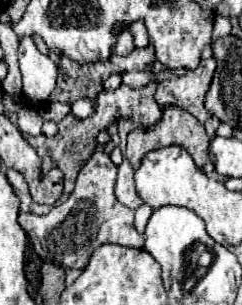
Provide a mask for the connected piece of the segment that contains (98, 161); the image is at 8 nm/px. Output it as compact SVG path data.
M101 149L83 165L75 181L75 191L63 203L53 207L47 215L19 213L19 225L31 239L35 253L43 259L59 263L67 269L83 269L89 263L95 247L103 243L117 243L125 247L143 247L143 235L133 227L133 211L117 201L113 189L117 179L117 167Z

